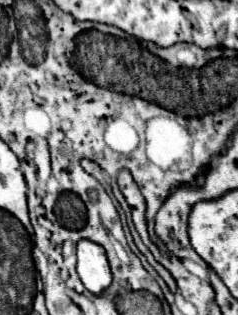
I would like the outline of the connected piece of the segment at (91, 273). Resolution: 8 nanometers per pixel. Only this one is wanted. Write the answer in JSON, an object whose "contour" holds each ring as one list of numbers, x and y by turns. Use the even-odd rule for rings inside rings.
{"contour":[[91,239,77,243,77,273,83,285,93,293,101,295,113,281,109,259,105,249]]}

